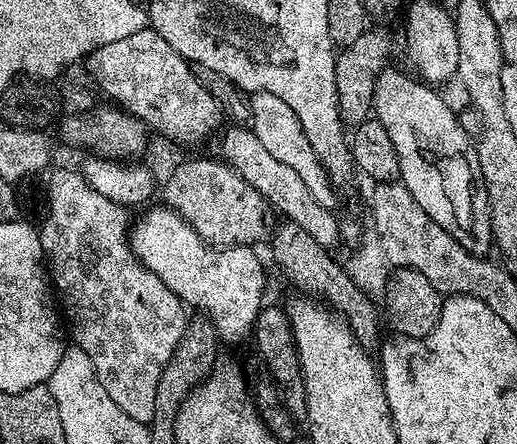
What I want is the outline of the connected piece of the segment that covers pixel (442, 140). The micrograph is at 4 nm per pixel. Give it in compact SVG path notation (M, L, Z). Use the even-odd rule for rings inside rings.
M386 69L378 77L372 101L376 110L375 119L384 126L386 133L390 133L390 141L394 141L394 153L398 153L400 166L399 182L410 189L410 197L422 205L422 213L426 213L430 221L452 235L454 241L461 243L472 255L487 256L488 247L490 251L493 246L490 205L473 140L468 140L459 117L448 108L447 101L436 92L439 90L435 86L417 81L403 70L392 70Z

